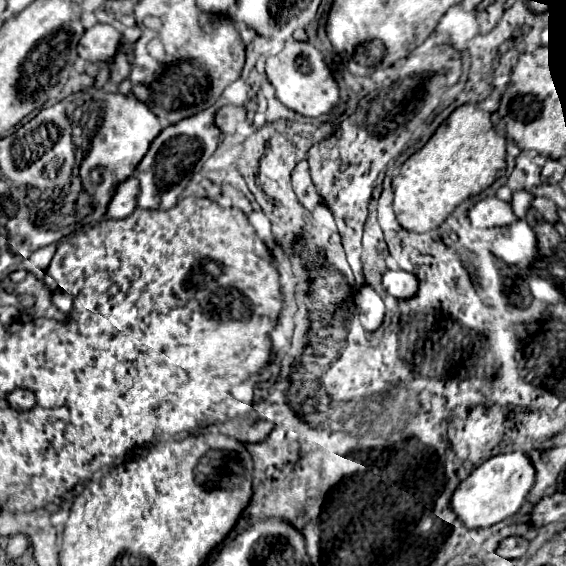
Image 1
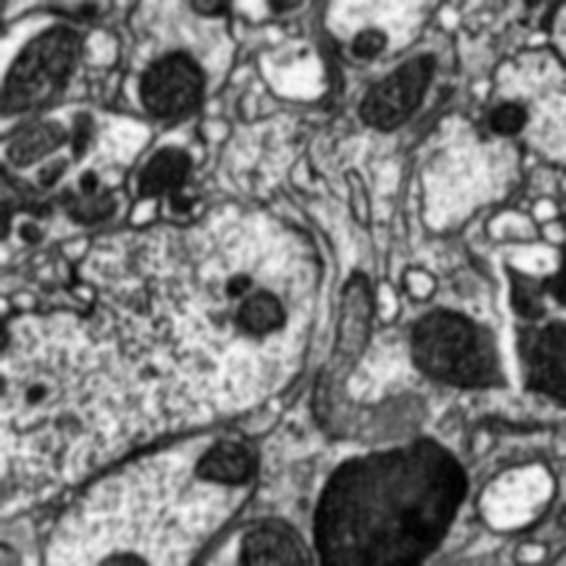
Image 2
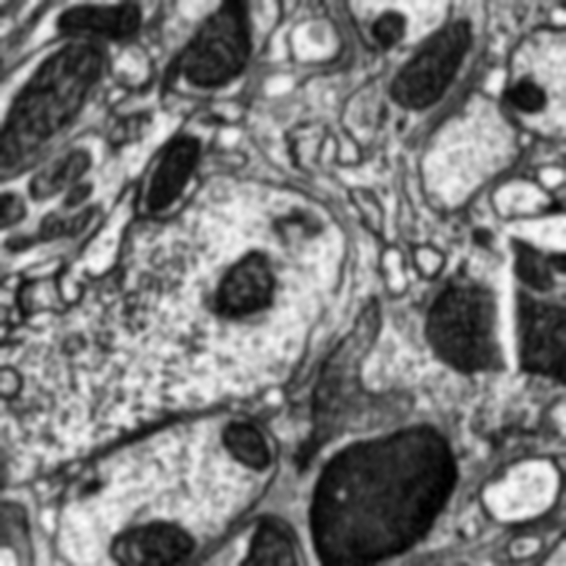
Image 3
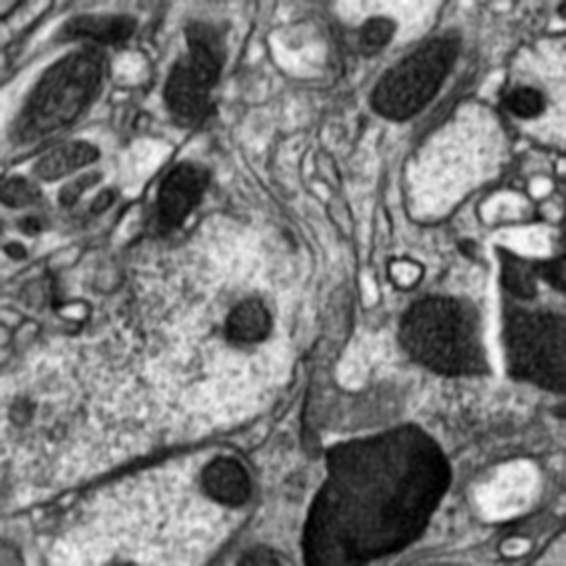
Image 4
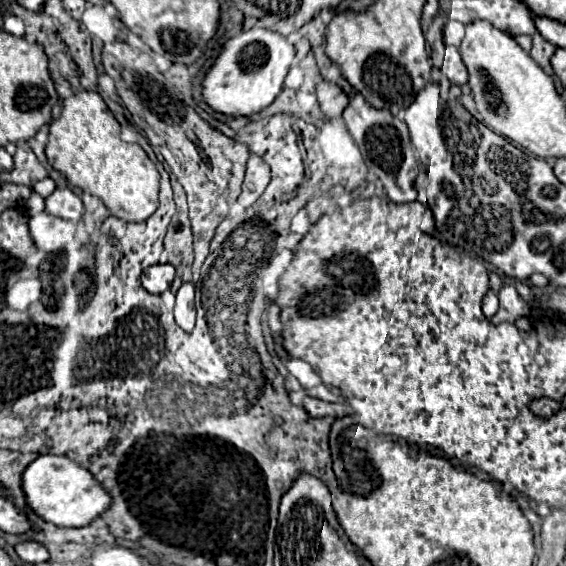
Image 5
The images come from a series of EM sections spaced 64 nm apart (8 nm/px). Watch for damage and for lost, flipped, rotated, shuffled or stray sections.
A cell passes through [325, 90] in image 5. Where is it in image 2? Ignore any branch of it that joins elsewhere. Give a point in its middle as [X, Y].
[215, 132]

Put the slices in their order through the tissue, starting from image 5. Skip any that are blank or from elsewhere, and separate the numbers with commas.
5, 1, 2, 4, 3

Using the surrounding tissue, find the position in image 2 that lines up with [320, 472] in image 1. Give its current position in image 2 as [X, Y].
[321, 460]

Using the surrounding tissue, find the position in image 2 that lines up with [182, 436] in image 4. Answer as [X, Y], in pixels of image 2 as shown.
[187, 423]

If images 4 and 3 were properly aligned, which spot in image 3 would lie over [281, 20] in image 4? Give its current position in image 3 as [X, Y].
[305, 15]

